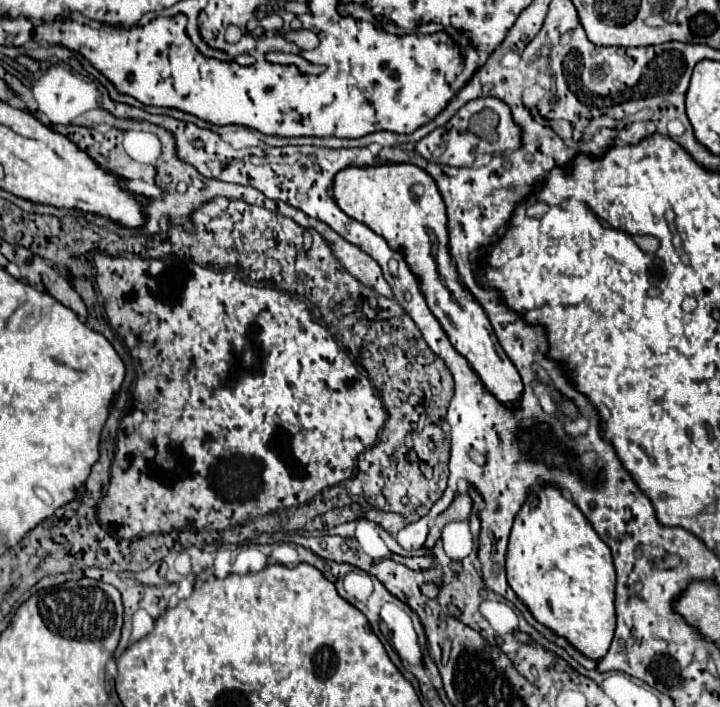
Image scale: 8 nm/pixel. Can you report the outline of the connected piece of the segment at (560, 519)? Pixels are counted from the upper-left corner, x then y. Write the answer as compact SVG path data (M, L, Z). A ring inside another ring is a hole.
M540 488L532 492L522 510L518 512L508 544L506 574L510 588L528 606L528 610L536 616L538 622L552 628L558 636L564 636L588 658L598 660L600 656L604 656L604 652L608 652L616 626L616 572L612 556L608 552L608 546L600 540L600 536L596 536L594 528L584 518L584 514L576 508L576 504L572 504L572 500L566 500L558 488Z

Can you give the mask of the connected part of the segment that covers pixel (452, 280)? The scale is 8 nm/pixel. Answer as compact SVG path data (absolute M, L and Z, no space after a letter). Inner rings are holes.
M384 164L366 168L344 168L334 180L334 200L354 220L366 224L380 234L392 250L398 250L410 272L420 280L420 290L428 308L444 328L450 344L476 368L484 386L506 406L518 404L522 394L522 380L512 368L512 362L500 348L490 320L474 296L458 282L456 266L448 250L446 208L436 182L414 164ZM414 186L422 190L416 192Z

